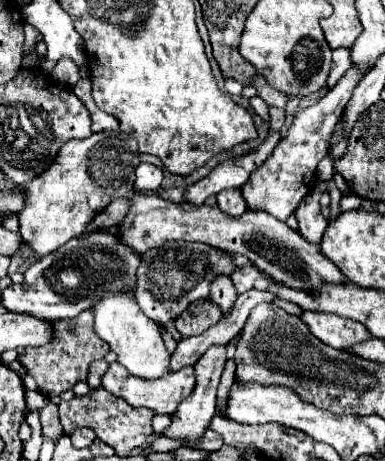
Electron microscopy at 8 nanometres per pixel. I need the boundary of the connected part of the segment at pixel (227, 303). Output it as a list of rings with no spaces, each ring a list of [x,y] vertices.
[[[220,275],[210,283],[210,301],[220,307],[222,317],[226,317],[226,313],[230,313],[230,309],[234,309],[234,301],[236,301],[238,293],[234,289],[234,283],[230,281],[228,275]]]

